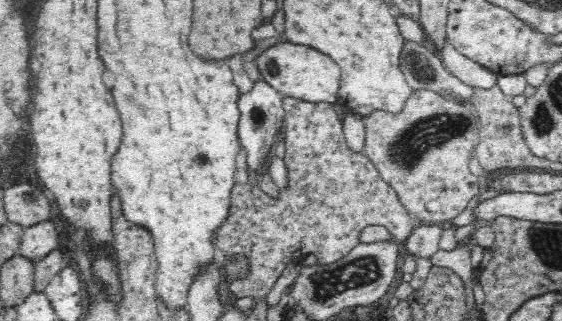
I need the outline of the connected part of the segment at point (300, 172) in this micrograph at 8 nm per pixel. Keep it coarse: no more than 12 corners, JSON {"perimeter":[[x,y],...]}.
{"perimeter":[[283,97],[289,188],[235,186],[214,235],[263,300],[293,257],[417,224],[332,104]]}

